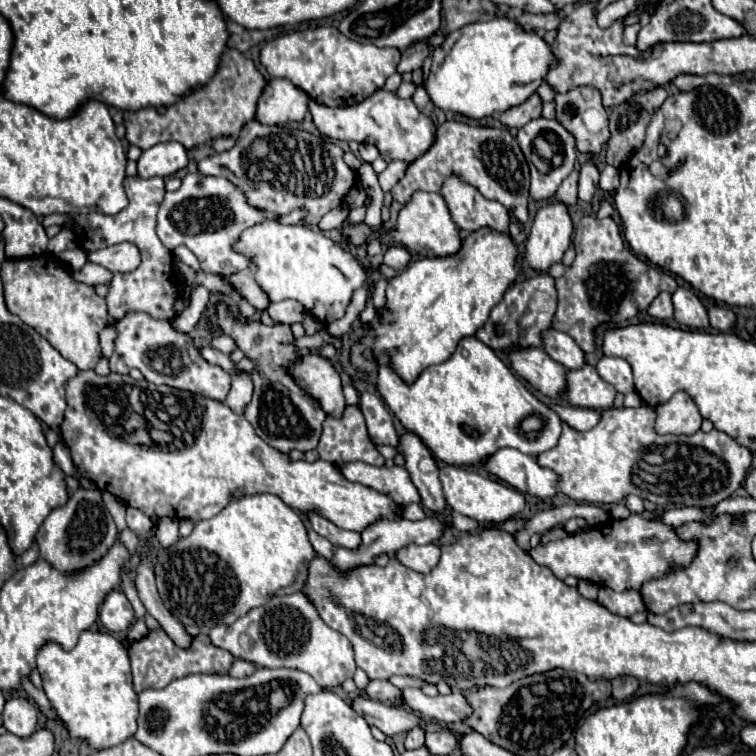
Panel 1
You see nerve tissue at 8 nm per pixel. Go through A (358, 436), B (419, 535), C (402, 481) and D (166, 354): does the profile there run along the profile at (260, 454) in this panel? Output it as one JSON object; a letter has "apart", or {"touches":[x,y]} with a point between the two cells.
{"A":{"touches":[329,461]},"B":{"touches":[377,519]},"C":{"touches":[369,487]},"D":{"touches":[183,390]}}

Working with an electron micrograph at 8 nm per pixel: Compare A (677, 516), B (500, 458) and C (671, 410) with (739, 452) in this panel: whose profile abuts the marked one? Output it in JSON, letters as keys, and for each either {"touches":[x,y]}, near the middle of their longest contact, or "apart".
{"A":{"touches":[690,505]},"B":{"touches":[549,469]},"C":{"touches":[669,433]}}

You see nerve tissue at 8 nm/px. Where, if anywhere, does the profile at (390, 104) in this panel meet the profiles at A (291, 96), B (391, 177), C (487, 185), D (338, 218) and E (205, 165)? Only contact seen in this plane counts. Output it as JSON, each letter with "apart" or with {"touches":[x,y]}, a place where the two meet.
{"A":{"touches":[307,107]},"B":{"touches":[398,159]},"C":{"touches":[429,146]},"D":"apart","E":{"touches":[327,138]}}

